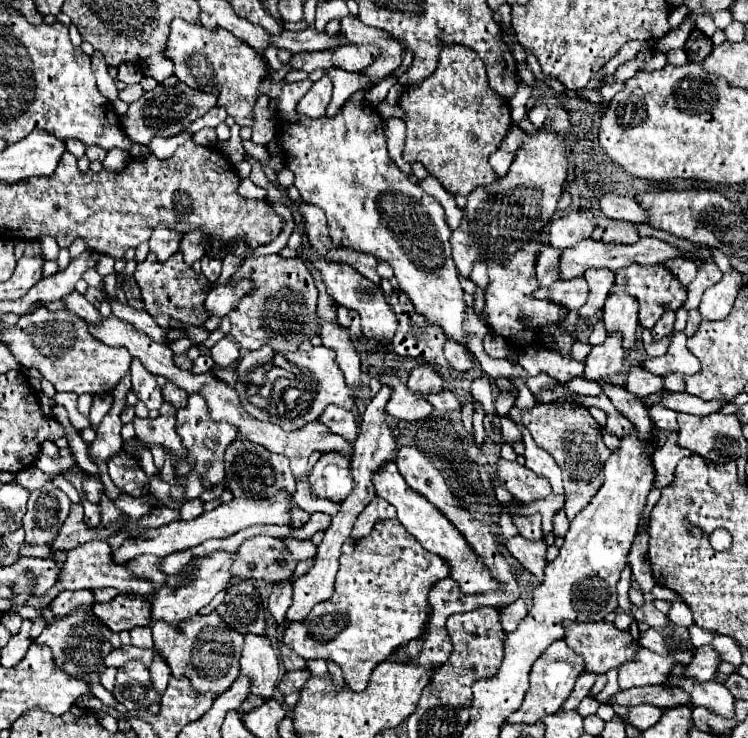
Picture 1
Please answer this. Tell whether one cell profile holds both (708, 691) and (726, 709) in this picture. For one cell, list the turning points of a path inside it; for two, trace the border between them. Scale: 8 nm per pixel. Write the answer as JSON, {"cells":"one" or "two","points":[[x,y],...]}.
{"cells":"one","points":[[722,696]]}

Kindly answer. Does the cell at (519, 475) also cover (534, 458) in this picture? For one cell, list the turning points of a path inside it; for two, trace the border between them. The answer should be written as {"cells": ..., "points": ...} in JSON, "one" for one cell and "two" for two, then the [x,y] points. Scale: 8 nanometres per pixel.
{"cells":"two","points":[[525,465],[529,470],[549,481],[552,493]]}

